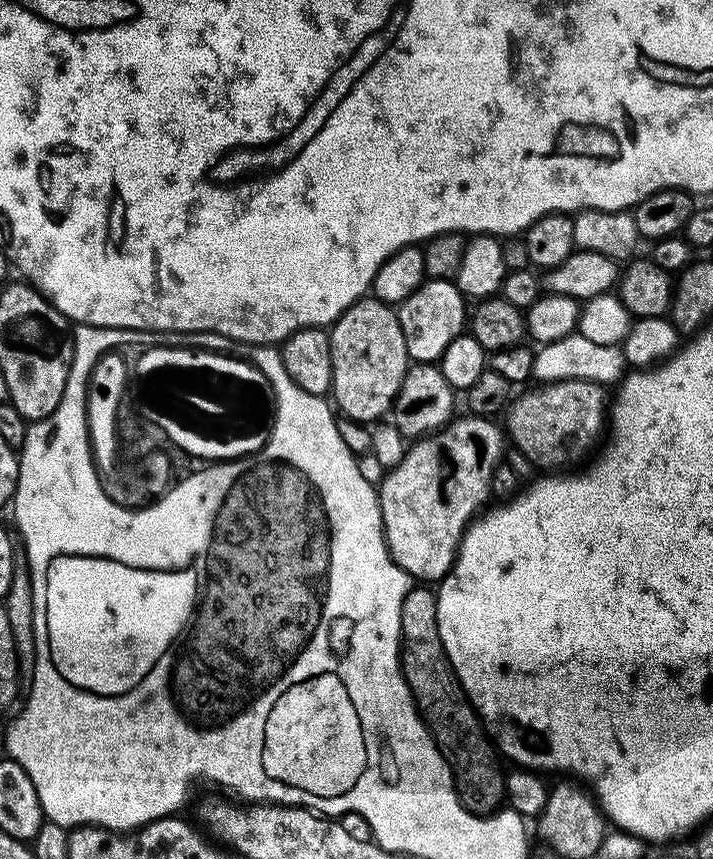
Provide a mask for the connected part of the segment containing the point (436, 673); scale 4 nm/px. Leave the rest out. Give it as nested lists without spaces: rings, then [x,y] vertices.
[[[431,587],[409,588],[402,602],[400,662],[404,677],[423,719],[431,722],[430,731],[436,741],[436,747],[446,758],[450,757],[450,767],[454,773],[462,803],[471,805],[472,792],[480,792],[481,802],[492,804],[496,796],[503,797],[506,792],[505,781],[501,778],[496,780],[500,776],[502,760],[480,717],[477,716],[475,708],[464,693],[456,671],[452,669],[452,663],[448,661],[448,655],[442,646],[442,638],[436,629],[436,611],[438,610],[436,592],[428,588]]]

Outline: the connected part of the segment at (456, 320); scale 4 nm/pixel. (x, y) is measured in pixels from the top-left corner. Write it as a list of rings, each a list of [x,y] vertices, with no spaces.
[[[435,280],[431,283],[434,308],[424,308],[428,300],[427,287],[421,286],[399,305],[398,315],[406,341],[408,357],[415,363],[435,363],[447,353],[450,344],[461,337],[463,326],[468,320],[468,308],[464,306],[465,297],[453,281]]]

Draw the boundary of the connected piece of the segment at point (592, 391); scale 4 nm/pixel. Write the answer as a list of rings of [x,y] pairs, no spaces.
[[[557,380],[555,384],[540,384],[539,386],[535,386],[536,388],[532,388],[529,392],[524,392],[520,397],[513,399],[511,403],[507,405],[506,411],[508,411],[508,428],[506,424],[506,436],[509,441],[512,440],[516,443],[516,448],[521,452],[522,455],[525,456],[526,459],[529,460],[532,464],[537,464],[538,467],[544,468],[540,470],[564,470],[567,464],[576,464],[580,459],[583,458],[584,455],[587,454],[588,451],[591,450],[592,447],[595,449],[597,447],[596,439],[601,436],[606,428],[606,413],[610,408],[610,400],[607,400],[604,397],[604,392],[606,392],[605,385],[595,384],[593,380]]]

